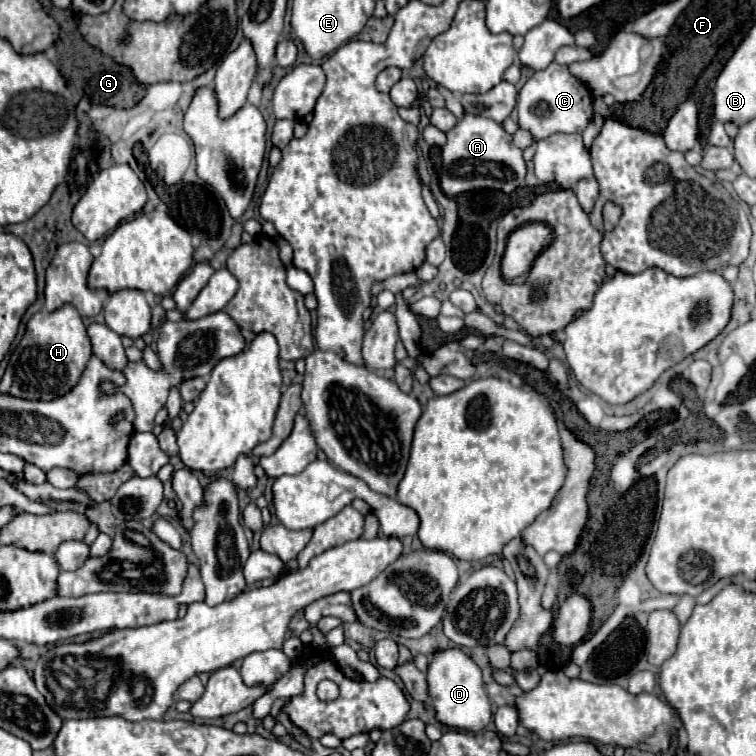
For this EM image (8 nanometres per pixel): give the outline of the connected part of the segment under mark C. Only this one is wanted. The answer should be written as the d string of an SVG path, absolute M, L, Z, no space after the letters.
M551 62L545 70L535 72L525 82L521 92L517 94L519 126L529 130L535 140L547 138L555 132L567 132L567 134L577 132L577 134L581 134L593 116L591 102L593 102L591 90L581 80L571 76L567 66Z

